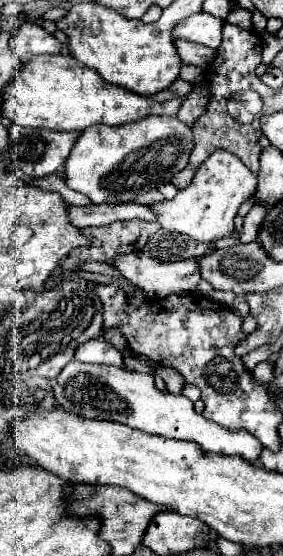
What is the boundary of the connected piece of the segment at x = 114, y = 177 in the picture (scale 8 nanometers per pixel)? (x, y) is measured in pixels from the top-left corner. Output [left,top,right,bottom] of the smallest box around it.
[65,116,193,204]

